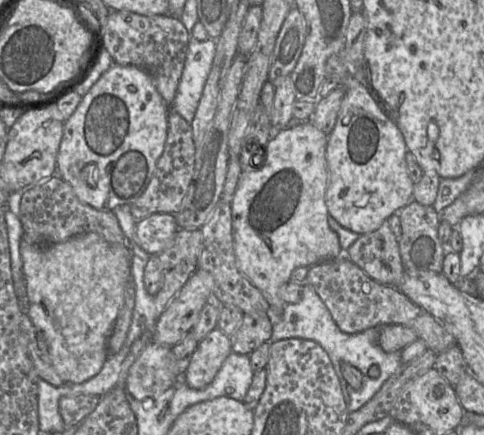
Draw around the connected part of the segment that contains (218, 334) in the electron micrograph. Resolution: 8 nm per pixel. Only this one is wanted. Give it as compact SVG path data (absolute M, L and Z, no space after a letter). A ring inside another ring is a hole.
M215 328L198 343L184 373L186 384L195 390L208 386L232 352L230 337Z

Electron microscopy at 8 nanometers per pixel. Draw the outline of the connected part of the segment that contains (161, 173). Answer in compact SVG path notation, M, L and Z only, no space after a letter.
M169 107L168 132L164 150L156 163L154 174L142 195L130 205L133 218L138 221L154 213L176 214L187 194L195 164L195 144L191 123Z

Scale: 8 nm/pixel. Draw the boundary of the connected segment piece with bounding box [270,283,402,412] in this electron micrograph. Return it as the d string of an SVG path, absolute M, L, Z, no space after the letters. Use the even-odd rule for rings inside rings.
M305 283L300 302L286 304L281 314L274 318L270 343L289 338L312 340L328 353L335 371L341 372L342 363L357 368L363 375L363 385L360 390L350 391L350 404L348 406L349 412L355 412L366 405L378 393L383 384L402 366L400 352L386 353L379 346L378 339L381 329L382 327L374 327L356 334L342 332L313 286ZM372 366L379 368L380 374L377 378L371 378L369 375Z

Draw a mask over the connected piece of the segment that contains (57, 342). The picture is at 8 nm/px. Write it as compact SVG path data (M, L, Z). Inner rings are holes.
M87 232L74 236L64 242L49 245L48 247L33 246L23 240L20 247L23 261L23 273L26 283L26 308L25 312L47 344L47 353L52 365L64 383L83 383L97 375L108 357L108 340L112 334L114 324L124 302L124 293L128 283L131 283L131 258L132 252L127 244L111 243L95 232Z

